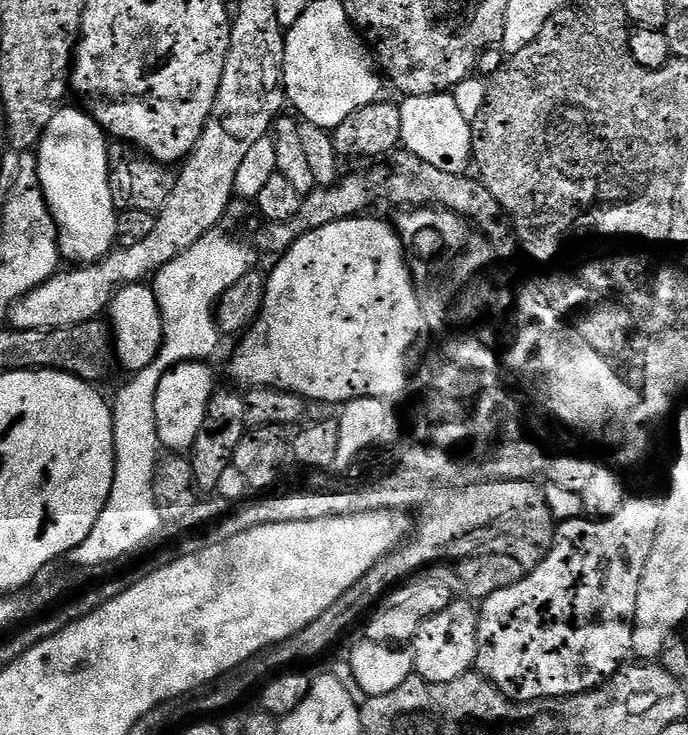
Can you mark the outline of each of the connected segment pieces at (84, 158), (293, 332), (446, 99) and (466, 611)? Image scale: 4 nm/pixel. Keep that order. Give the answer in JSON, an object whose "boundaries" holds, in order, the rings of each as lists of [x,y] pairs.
{"boundaries":[[[[61,107],[50,118],[50,126],[46,126],[35,153],[41,190],[60,231],[61,257],[83,266],[96,263],[112,251],[116,244],[118,210],[110,198],[109,137],[87,111],[68,107]]],[[[361,214],[351,216],[349,220],[339,220],[324,224],[320,228],[310,230],[302,234],[279,257],[280,260],[269,271],[264,285],[264,301],[260,306],[260,312],[256,320],[239,337],[240,345],[236,348],[236,357],[232,360],[232,376],[243,386],[255,386],[257,388],[281,388],[284,392],[293,392],[295,396],[305,401],[321,400],[337,406],[343,406],[349,400],[362,399],[364,397],[389,398],[409,379],[408,355],[416,344],[416,339],[422,333],[422,321],[420,319],[420,307],[416,291],[412,286],[412,276],[408,273],[408,261],[404,259],[404,247],[400,244],[400,235],[395,227],[384,220],[371,220],[371,215]]],[[[451,93],[404,96],[399,103],[401,115],[401,145],[405,151],[417,154],[438,170],[464,172],[472,157],[471,121],[463,117]]],[[[456,598],[446,610],[434,614],[434,618],[426,618],[422,626],[418,626],[418,634],[410,641],[412,667],[415,675],[431,684],[454,682],[454,678],[462,678],[462,674],[473,671],[478,650],[478,626],[480,613],[477,605],[467,598]]]]}

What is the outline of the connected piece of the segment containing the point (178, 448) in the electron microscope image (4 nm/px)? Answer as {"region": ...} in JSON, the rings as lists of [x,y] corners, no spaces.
{"region":[[[204,362],[179,364],[168,369],[162,382],[158,382],[158,394],[154,398],[154,414],[158,426],[158,438],[161,445],[169,453],[184,454],[191,449],[194,438],[198,438],[198,430],[202,426],[202,418],[206,418],[206,406],[210,402],[218,384],[212,377],[209,365]]]}

